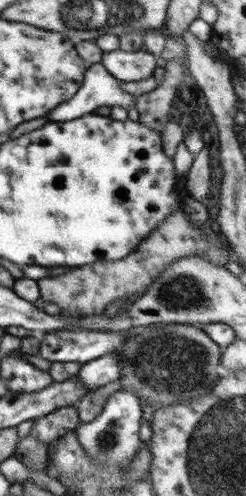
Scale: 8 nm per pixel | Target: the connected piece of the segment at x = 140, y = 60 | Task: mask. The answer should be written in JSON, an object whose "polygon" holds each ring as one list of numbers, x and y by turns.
{"polygon":[[116,49,105,52,101,63,105,69,118,80,136,82,146,80,154,74,156,58,148,51,126,52]]}

